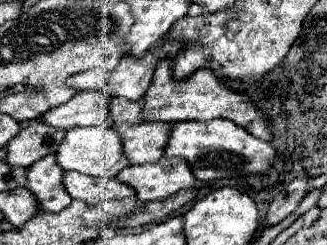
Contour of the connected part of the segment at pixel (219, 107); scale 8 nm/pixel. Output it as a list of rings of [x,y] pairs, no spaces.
[[[161,60],[155,68],[153,82],[145,94],[145,106],[143,106],[143,120],[163,120],[163,122],[183,122],[183,120],[215,120],[215,118],[227,118],[235,124],[243,126],[247,132],[261,140],[273,140],[271,126],[267,124],[267,118],[251,100],[239,92],[233,92],[223,80],[219,80],[211,68],[199,68],[195,74],[191,74],[187,80],[175,80],[171,72],[171,64],[167,60]]]

